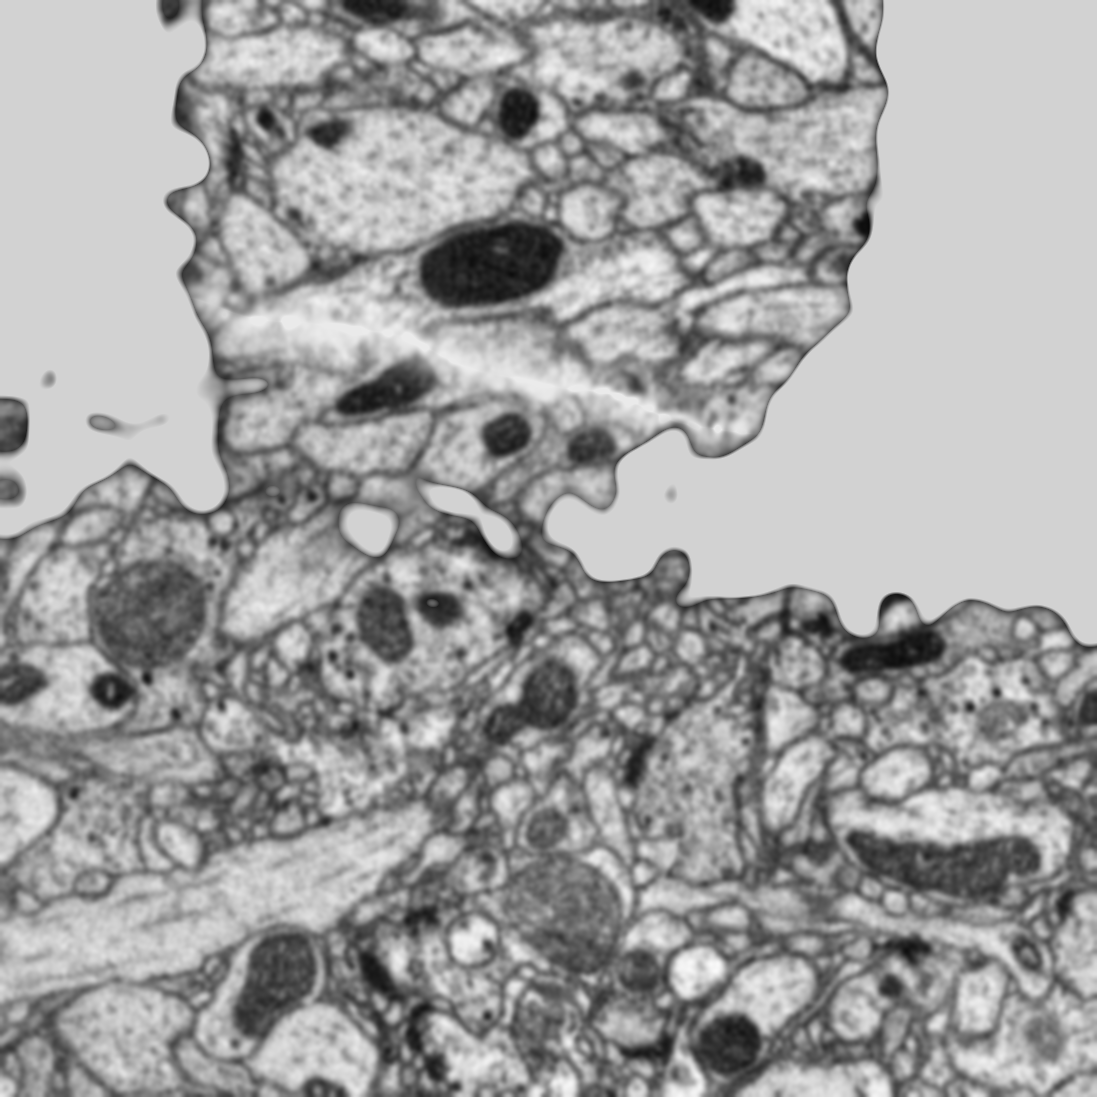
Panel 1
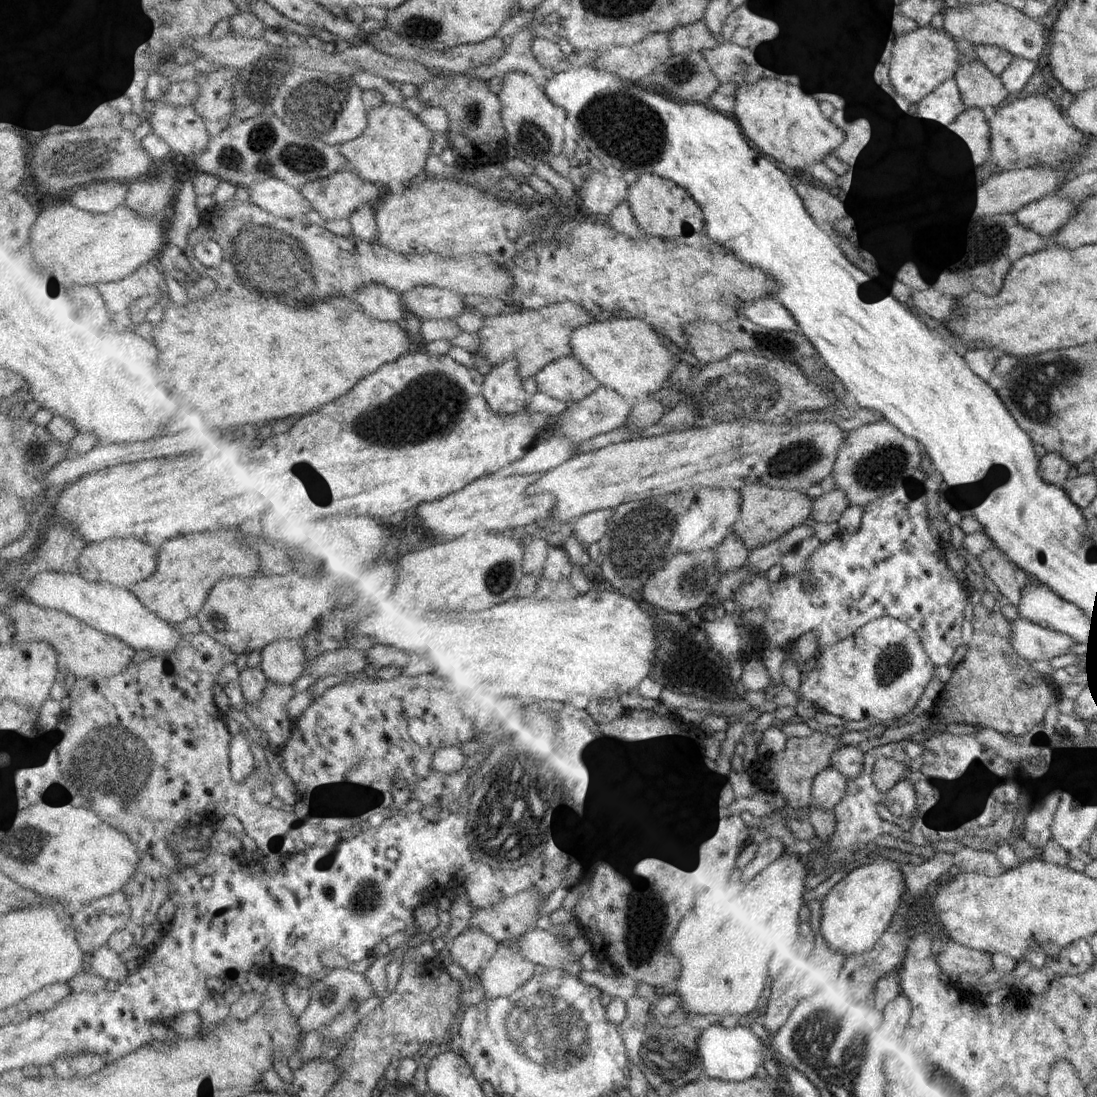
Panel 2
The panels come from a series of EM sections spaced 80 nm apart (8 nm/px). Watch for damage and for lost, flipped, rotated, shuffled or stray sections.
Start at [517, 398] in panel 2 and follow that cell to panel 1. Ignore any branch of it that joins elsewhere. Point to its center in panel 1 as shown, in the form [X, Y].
[588, 211]

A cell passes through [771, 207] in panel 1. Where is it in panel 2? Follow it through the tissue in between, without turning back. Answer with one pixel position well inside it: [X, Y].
[626, 356]

